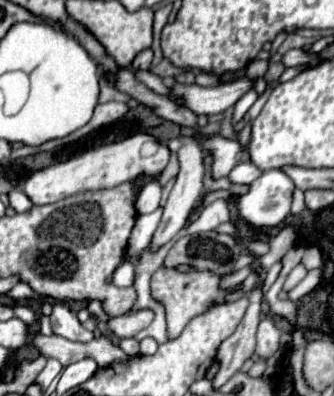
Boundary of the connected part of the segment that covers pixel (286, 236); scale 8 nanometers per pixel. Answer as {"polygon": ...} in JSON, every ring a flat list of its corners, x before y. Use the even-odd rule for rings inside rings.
{"polygon":[[288,226,288,228,282,228,272,240,270,240,270,252,266,254,266,256,260,256,260,264,264,266,264,271,260,275,260,280,256,282,253,288,260,286,264,283,266,279,266,274,268,273,268,268,274,264,274,262,278,262,292,246,294,246,294,240,296,240,296,234,294,234,294,230,292,230,292,226]]}

